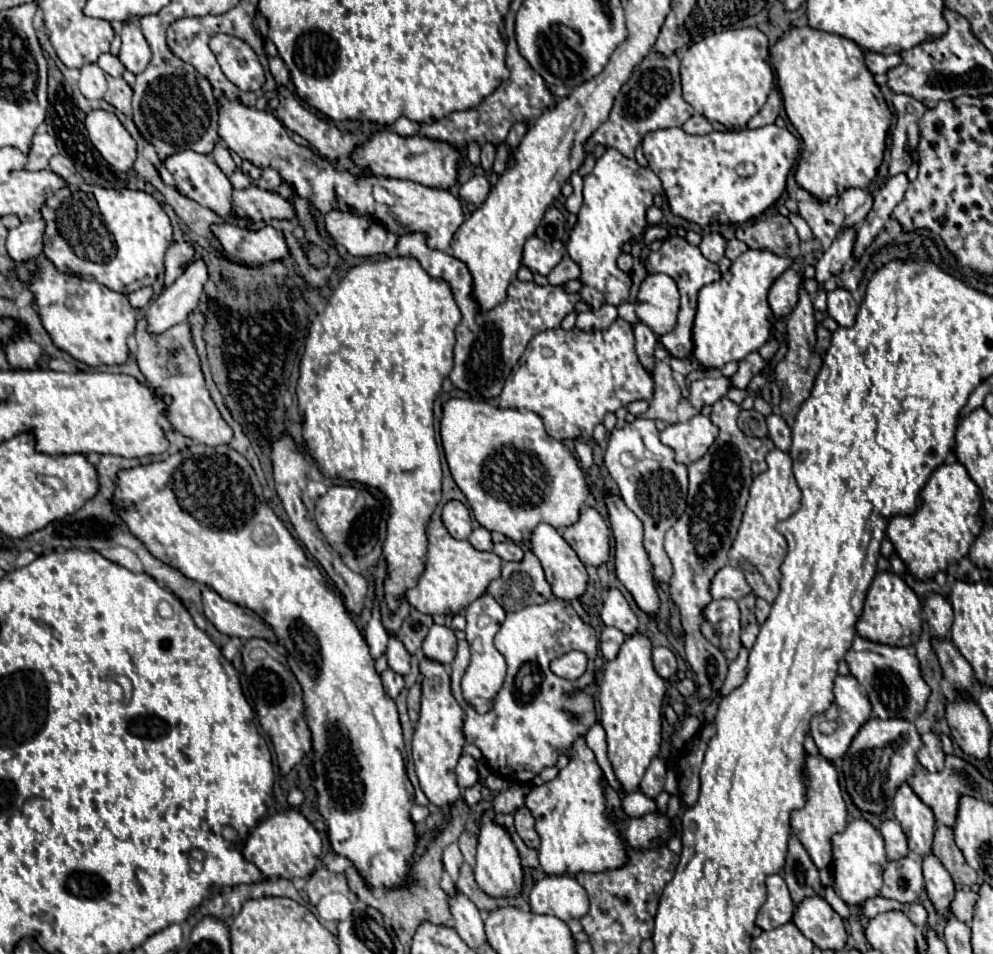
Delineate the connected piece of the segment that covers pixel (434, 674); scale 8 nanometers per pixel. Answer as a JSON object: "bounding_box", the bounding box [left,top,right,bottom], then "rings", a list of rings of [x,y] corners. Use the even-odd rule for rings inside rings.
{"bounding_box":[413,656,463,806],"rings":[[[427,656],[419,658],[419,670],[423,674],[423,696],[421,696],[421,712],[413,736],[413,762],[417,768],[417,778],[421,784],[421,790],[435,806],[449,806],[459,796],[461,790],[457,786],[455,766],[463,752],[463,710],[455,702],[451,694],[451,680],[447,674],[447,668],[441,662],[435,662]]]}

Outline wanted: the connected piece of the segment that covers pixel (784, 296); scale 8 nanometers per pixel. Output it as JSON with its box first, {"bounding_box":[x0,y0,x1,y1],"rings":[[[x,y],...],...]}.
{"bounding_box":[769,268,801,318],"rings":[[[795,268],[785,270],[769,288],[769,306],[777,318],[785,318],[791,314],[797,302],[797,290],[799,290],[801,278]]]}

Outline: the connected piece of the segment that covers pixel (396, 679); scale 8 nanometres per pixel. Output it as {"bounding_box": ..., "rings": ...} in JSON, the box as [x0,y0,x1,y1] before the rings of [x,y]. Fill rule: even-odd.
{"bounding_box":[381,670,405,700],"rings":[[[385,670],[381,676],[383,676],[385,694],[387,694],[391,700],[395,700],[395,698],[399,696],[399,692],[405,688],[403,678],[401,678],[401,676],[397,676],[397,674],[395,674],[395,672],[391,672],[391,670]]]}

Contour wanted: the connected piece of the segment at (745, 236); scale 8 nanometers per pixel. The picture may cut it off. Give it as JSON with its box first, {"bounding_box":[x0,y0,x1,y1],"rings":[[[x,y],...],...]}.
{"bounding_box":[735,214,801,262],"rings":[[[781,214],[741,224],[735,236],[753,250],[769,250],[777,256],[789,256],[793,262],[801,260],[801,240],[797,238],[797,230]]]}

